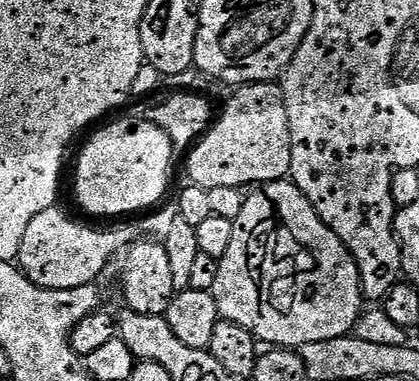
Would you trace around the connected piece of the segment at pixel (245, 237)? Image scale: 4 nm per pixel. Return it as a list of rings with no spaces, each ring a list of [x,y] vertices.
[[[288,179],[273,180],[270,184],[262,184],[250,192],[253,193],[242,204],[237,214],[238,217],[235,216],[232,219],[231,245],[217,262],[217,274],[212,282],[210,292],[217,301],[218,315],[222,319],[243,326],[253,335],[254,339],[261,342],[266,340],[269,346],[280,346],[285,350],[299,350],[303,345],[311,342],[327,342],[331,338],[350,335],[363,313],[363,306],[361,306],[361,304],[363,305],[363,293],[361,291],[361,271],[357,269],[357,261],[349,253],[345,243],[321,221],[319,214],[313,209],[311,201],[299,191],[296,184]]]

